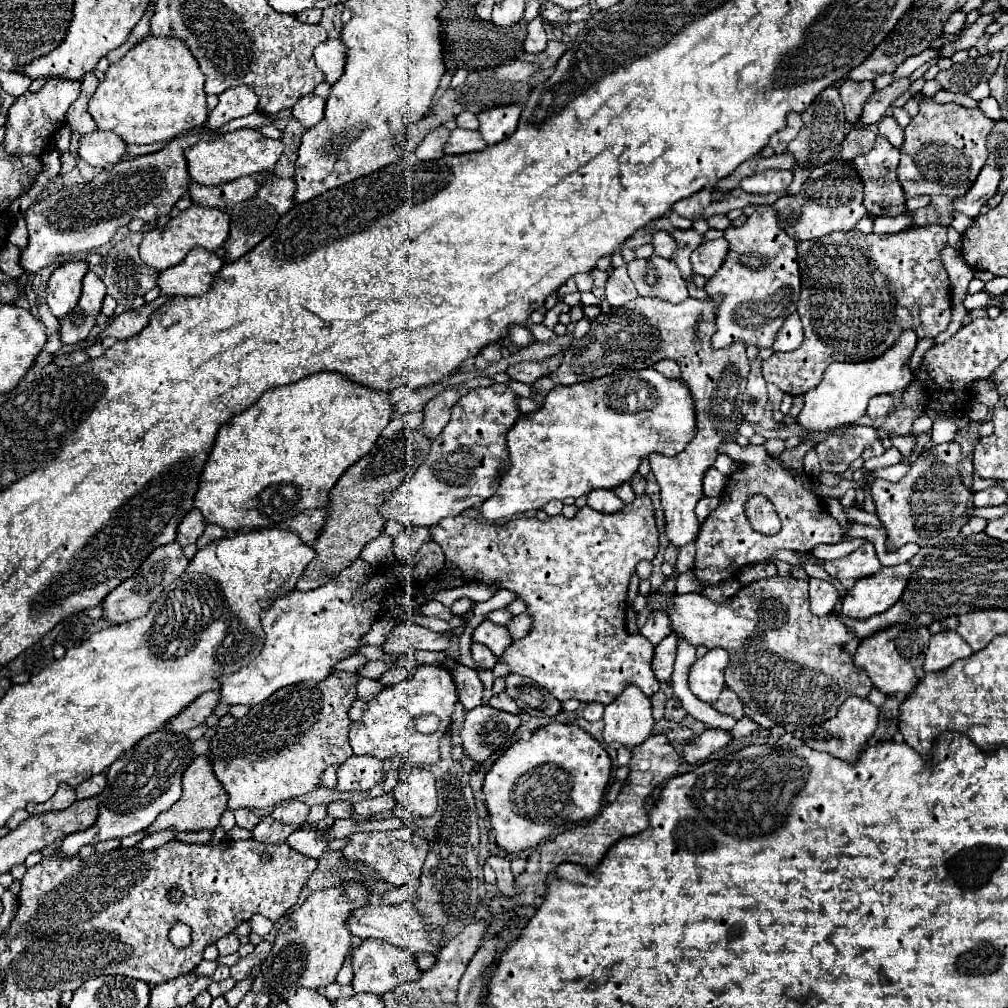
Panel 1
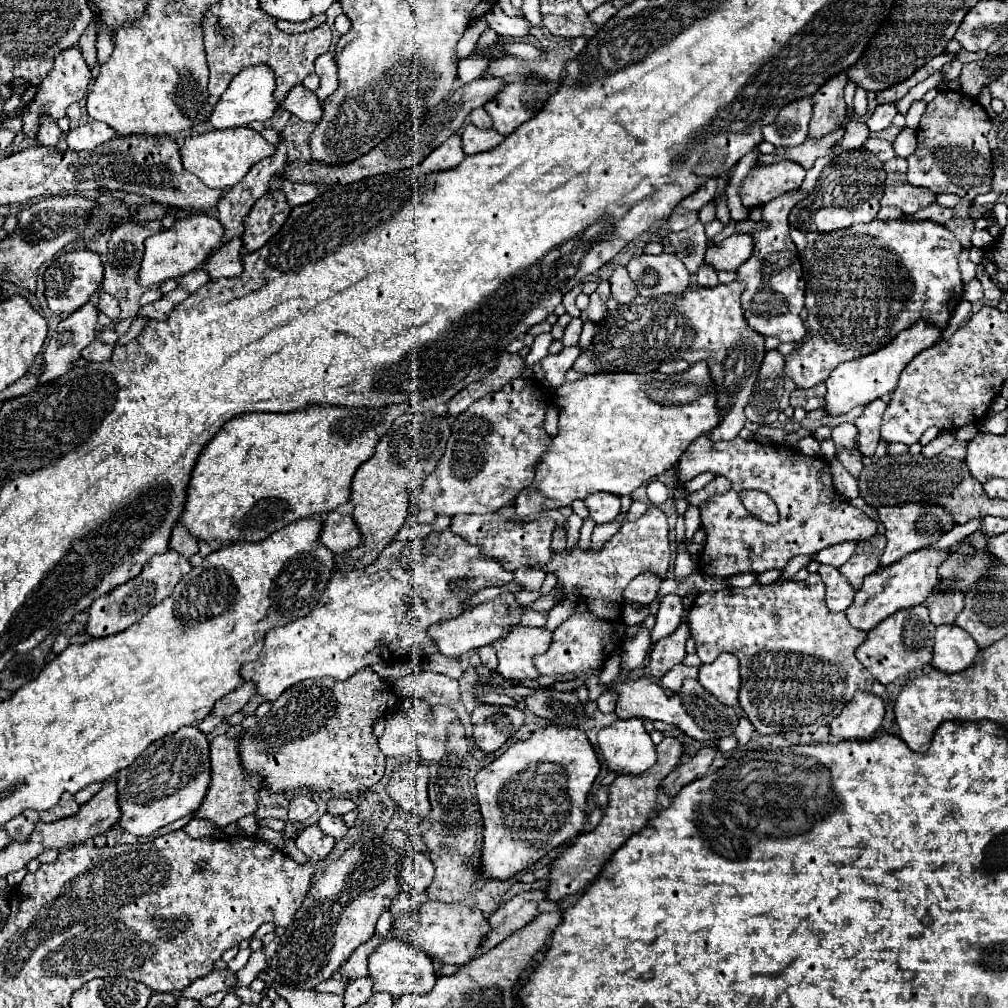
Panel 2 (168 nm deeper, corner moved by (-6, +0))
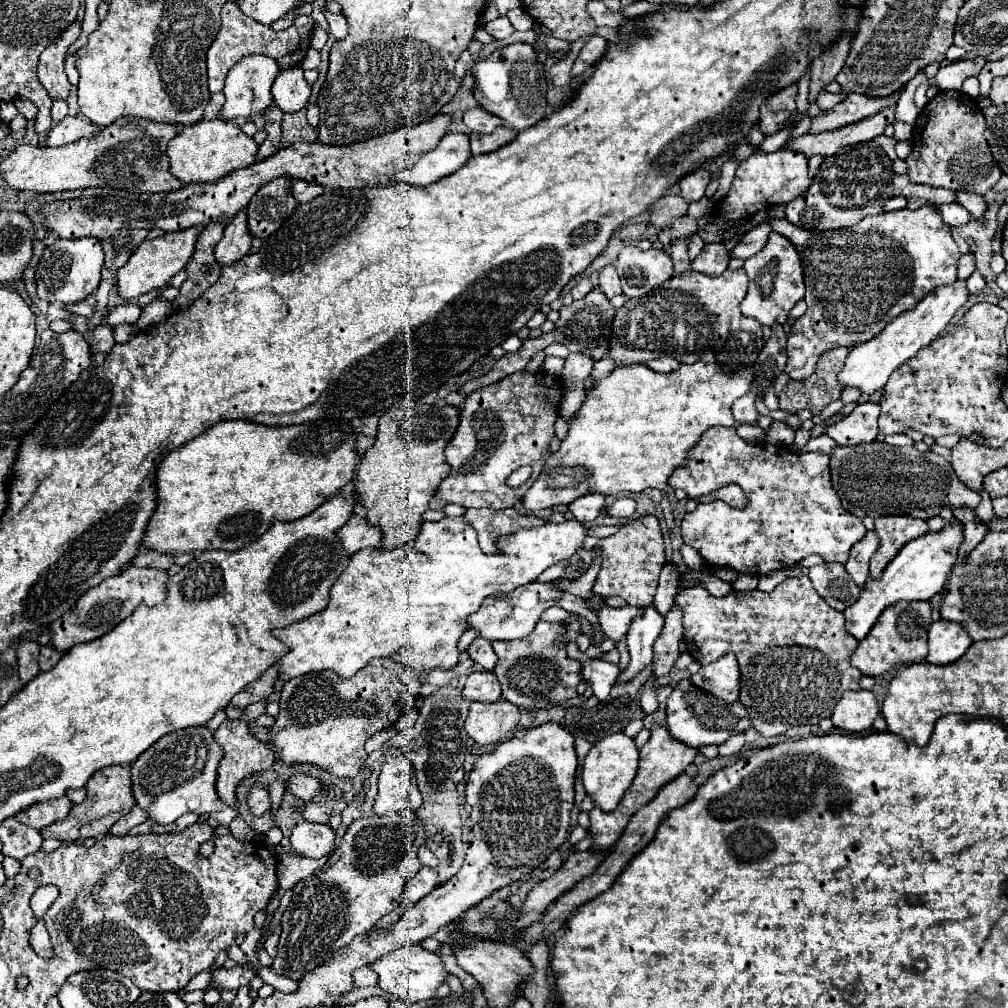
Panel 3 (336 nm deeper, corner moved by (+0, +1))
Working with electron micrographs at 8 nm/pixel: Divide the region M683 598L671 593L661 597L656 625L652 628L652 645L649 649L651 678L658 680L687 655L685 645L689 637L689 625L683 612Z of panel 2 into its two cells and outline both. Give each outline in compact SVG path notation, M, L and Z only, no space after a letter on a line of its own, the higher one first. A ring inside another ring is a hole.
M675 593L661 597L657 615L655 615L656 625L650 632L652 644L658 643L660 640L666 639L670 634L673 634L679 628L681 622L685 620L683 612L686 610L682 599L681 596Z
M686 620L666 639L653 643L649 649L651 678L658 680L687 655L685 645L689 637L689 625Z

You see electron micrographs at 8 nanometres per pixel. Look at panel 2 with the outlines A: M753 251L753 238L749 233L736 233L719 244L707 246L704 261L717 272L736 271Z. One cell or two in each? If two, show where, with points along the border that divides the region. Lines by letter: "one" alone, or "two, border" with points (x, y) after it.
A: one

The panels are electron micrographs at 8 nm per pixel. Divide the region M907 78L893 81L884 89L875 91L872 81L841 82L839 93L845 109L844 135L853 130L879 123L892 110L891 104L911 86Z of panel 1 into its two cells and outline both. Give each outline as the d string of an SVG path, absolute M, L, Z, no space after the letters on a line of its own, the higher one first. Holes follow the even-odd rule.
M846 78L841 82L839 93L845 109L846 121L857 123L865 103L871 99L875 89L872 81L855 82Z
M907 78L898 79L884 89L875 91L871 95L871 99L868 99L865 103L859 121L857 123L845 122L844 135L853 132L853 130L865 128L869 124L879 123L879 120L882 120L892 110L891 104L896 98L899 98L901 94L904 94L910 88L910 82Z

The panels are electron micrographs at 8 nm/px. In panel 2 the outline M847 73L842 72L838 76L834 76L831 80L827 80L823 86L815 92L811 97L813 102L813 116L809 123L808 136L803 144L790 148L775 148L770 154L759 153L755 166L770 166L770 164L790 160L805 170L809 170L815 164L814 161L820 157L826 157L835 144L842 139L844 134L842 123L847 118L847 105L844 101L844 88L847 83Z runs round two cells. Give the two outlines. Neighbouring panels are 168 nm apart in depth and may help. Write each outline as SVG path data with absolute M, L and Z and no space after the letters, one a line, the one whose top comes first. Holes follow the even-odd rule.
M842 72L827 80L811 97L813 116L809 123L807 138L818 140L842 129L842 123L847 118L847 105L844 101L847 80L847 73Z
M840 129L818 140L806 137L804 143L799 146L775 148L770 154L759 153L755 166L770 166L770 164L783 162L783 160L790 160L803 166L805 170L809 170L815 165L814 161L817 158L829 155L835 144L842 139L843 134L843 129Z

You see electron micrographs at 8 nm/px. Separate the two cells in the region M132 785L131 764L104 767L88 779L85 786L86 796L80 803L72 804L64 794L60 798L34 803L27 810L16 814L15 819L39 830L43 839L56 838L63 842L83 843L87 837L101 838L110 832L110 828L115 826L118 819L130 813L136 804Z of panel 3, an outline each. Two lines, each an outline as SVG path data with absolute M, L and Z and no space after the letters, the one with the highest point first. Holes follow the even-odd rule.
M131 764L111 765L103 770L96 771L92 778L88 779L85 786L86 796L83 801L73 804L68 815L61 821L56 821L48 827L39 830L43 839L61 839L63 842L83 843L87 837L101 838L110 832L118 819L126 813L130 813L135 797L132 791Z
M64 794L60 798L34 803L27 810L16 814L15 819L32 829L42 830L51 823L65 819L71 807L73 807L72 801Z

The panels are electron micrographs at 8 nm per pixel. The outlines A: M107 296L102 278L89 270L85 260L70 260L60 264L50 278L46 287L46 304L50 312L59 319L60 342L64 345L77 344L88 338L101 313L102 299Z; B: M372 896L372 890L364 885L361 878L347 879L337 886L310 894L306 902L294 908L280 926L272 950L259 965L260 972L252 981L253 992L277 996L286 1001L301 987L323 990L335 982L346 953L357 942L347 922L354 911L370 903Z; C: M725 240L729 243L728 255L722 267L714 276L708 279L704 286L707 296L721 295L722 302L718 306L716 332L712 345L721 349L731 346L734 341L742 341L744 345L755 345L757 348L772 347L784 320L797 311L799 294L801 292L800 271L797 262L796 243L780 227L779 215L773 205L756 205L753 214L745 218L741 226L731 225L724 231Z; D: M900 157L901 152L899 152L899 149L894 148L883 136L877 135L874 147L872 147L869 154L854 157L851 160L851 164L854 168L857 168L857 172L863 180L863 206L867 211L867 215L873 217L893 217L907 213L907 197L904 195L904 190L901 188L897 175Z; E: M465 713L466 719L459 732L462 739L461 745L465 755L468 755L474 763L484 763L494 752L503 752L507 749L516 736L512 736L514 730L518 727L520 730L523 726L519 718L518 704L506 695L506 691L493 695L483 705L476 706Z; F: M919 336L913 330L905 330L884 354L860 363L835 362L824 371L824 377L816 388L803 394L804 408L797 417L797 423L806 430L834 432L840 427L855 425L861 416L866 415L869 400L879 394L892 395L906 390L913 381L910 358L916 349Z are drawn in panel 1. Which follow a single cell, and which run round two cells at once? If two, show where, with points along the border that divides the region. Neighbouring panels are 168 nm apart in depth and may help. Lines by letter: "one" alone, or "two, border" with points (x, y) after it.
A: two, border (89, 270), (82, 278), (81, 294), (77, 302), (61, 321)
B: one
C: one
D: one
E: two, border (486, 702), (497, 709), (518, 714)
F: one

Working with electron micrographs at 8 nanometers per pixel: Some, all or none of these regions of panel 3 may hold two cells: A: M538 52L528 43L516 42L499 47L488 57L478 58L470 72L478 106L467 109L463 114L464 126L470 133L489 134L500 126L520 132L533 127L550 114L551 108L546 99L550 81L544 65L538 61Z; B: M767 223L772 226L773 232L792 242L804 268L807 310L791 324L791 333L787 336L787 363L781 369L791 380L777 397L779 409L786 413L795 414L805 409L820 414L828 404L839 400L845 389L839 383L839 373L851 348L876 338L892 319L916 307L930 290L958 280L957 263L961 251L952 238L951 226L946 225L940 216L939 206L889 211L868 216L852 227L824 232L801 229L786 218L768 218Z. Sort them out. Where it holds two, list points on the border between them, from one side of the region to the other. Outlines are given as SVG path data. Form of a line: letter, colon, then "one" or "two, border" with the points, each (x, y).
A: two, border (478, 106), (494, 114), (503, 125)
B: two, border (851, 347), (837, 346), (829, 348), (817, 359), (815, 367), (807, 377), (791, 380)

